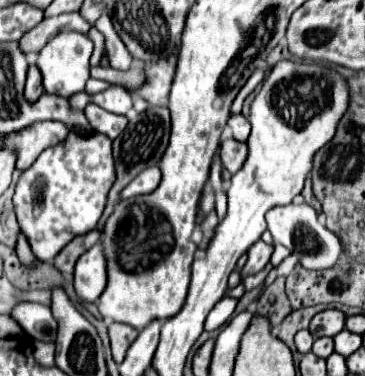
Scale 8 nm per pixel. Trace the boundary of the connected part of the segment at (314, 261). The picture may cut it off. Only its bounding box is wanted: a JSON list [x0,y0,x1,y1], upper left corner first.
[266,203,342,271]

